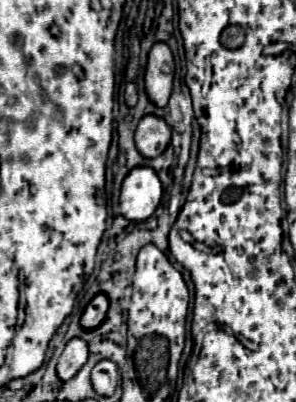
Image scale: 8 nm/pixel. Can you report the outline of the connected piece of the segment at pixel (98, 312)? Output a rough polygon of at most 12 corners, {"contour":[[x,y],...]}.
{"contour":[[99,293],[81,317],[83,329],[95,329],[105,320],[109,300]]}

